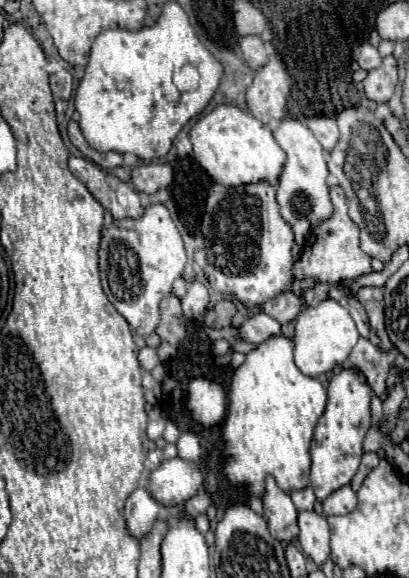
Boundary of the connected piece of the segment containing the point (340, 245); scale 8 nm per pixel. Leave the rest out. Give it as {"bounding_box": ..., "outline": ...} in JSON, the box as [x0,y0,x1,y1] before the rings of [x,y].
{"bounding_box":[292,187,372,307],"outline":[[[334,187],[330,191],[330,199],[332,199],[332,207],[334,207],[332,217],[324,219],[312,231],[310,239],[304,245],[302,257],[294,263],[294,269],[292,269],[294,277],[316,277],[318,279],[318,285],[304,295],[306,303],[312,305],[312,307],[326,299],[328,287],[342,287],[344,279],[354,279],[358,275],[364,275],[364,273],[372,271],[372,267],[370,267],[372,257],[360,249],[360,229],[346,213],[344,191],[340,187]]]}

